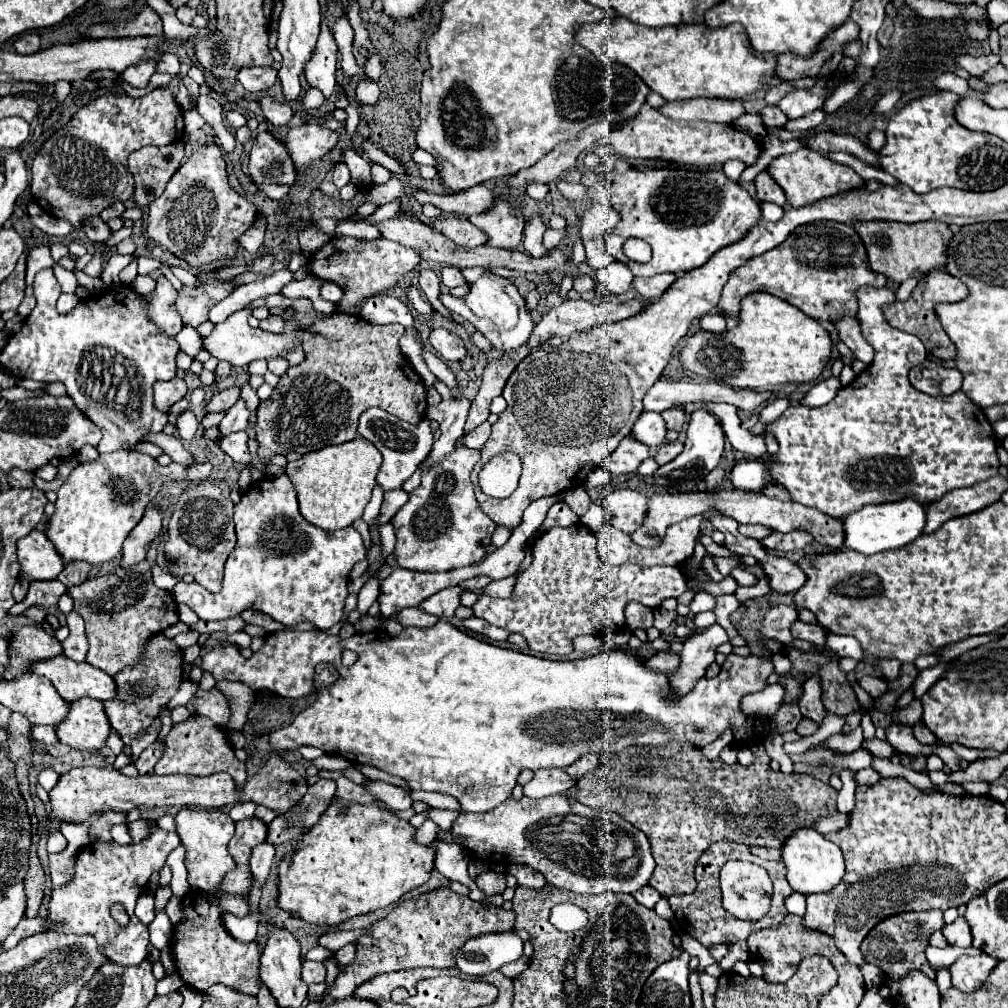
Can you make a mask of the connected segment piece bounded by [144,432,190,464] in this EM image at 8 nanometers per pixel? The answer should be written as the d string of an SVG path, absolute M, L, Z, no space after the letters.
M152 432L152 434L144 436L144 442L152 442L156 446L160 446L164 450L164 454L168 454L174 462L190 464L188 456L186 456L186 448L182 446L182 442L176 436L168 436L164 432Z

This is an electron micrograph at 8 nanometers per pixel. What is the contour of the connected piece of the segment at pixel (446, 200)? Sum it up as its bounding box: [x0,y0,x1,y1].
[410,184,496,216]

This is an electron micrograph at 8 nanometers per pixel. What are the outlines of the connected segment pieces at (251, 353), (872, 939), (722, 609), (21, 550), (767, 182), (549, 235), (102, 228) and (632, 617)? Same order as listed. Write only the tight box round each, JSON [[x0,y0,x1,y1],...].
[[204,308,314,366],[862,910,944,976],[714,594,738,630],[18,530,64,580],[756,172,786,206],[544,228,568,248],[84,218,114,244],[626,602,652,630]]

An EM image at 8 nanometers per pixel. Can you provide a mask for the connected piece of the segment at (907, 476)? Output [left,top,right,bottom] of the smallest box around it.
[766,286,1000,518]

